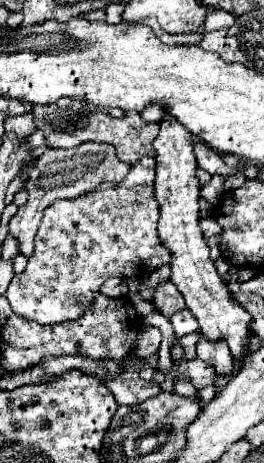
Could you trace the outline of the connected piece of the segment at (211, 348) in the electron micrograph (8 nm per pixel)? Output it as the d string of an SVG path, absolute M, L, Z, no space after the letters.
M201 335L201 339L197 341L197 357L213 365L219 376L232 374L234 359L223 339L209 341L209 339L205 339L205 335Z

